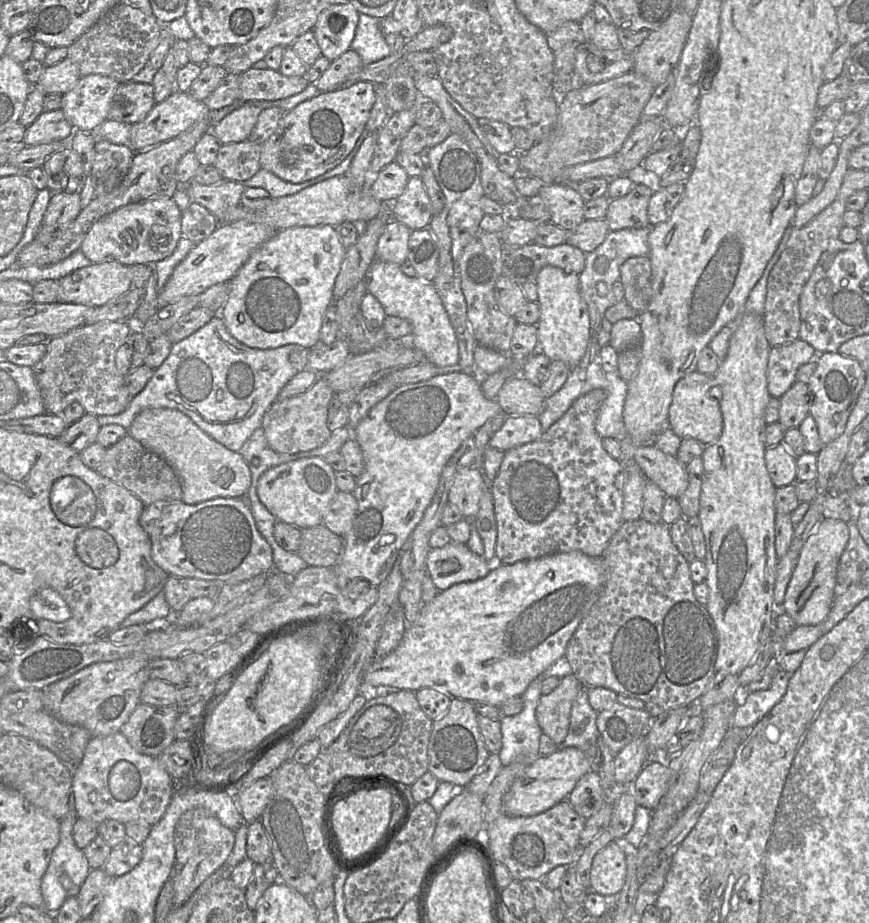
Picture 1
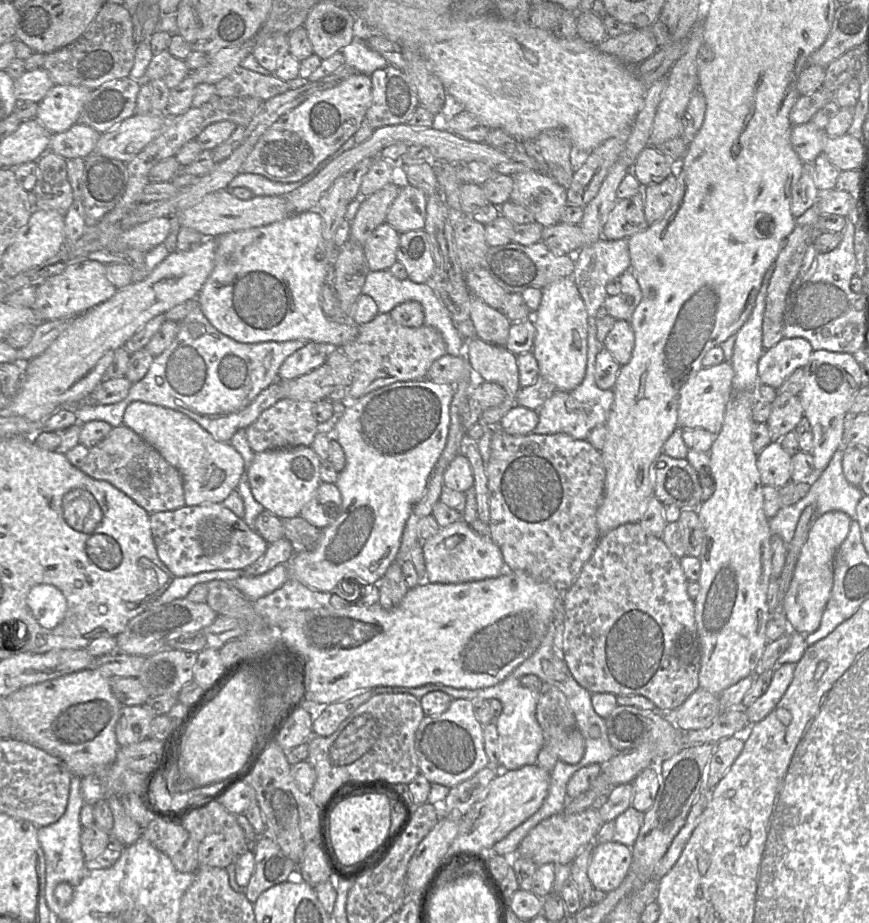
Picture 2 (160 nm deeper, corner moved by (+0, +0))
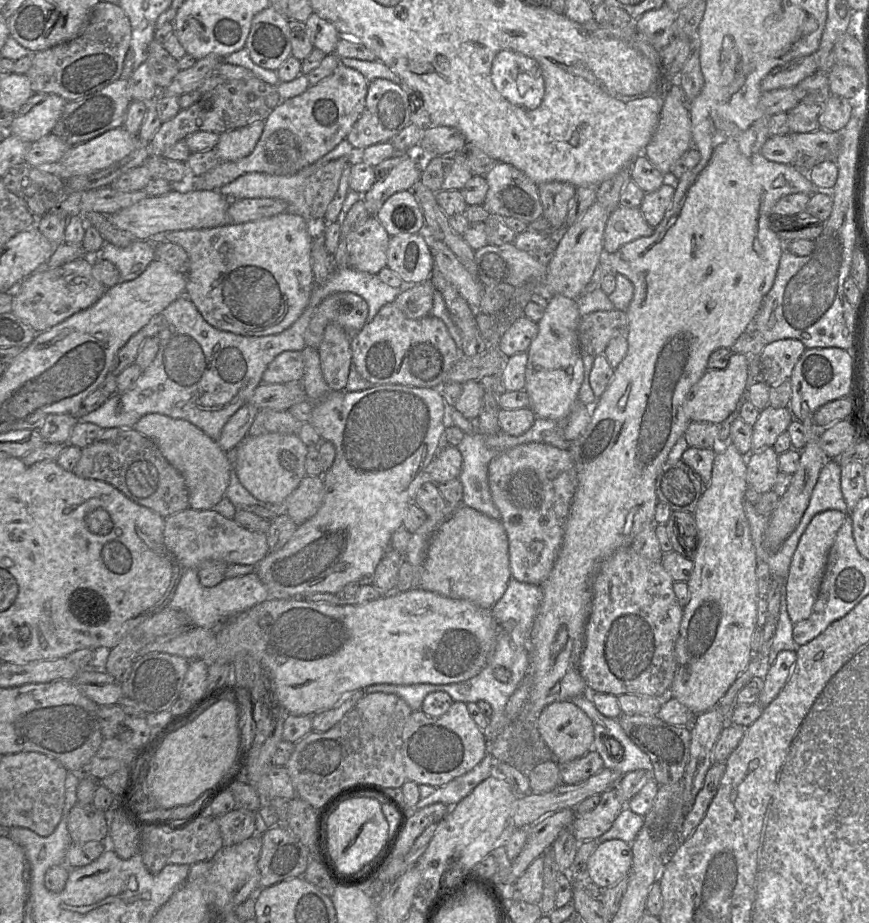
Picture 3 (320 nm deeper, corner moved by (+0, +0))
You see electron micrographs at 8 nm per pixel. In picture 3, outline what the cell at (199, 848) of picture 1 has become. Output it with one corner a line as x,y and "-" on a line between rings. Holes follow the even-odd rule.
234,809
229,813
215,817
219,826
223,847
239,844
256,834
256,812
246,809

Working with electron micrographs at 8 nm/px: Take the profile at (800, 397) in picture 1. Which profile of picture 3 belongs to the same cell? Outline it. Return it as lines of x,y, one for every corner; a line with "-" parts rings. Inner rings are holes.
768,405
761,410
757,421
752,426
752,452
772,447
777,437
787,431
793,419
788,407
774,408

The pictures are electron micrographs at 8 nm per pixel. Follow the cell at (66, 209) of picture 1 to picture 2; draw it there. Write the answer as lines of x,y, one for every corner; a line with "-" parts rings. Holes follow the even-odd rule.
35,209
3,254
1,269
12,278
56,255
67,242
64,219
65,216
55,210

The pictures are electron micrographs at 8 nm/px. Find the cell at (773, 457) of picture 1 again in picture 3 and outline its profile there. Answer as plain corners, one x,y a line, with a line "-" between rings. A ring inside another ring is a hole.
773,447
746,456
747,483
759,493
772,490
779,473
778,456

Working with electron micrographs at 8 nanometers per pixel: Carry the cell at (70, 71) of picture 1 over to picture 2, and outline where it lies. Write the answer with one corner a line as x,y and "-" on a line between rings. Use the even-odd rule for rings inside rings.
44,68
25,71
14,80
14,93
17,100
40,102
54,86

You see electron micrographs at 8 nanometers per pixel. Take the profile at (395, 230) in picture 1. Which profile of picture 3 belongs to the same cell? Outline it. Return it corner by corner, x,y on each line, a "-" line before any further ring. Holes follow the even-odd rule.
370,216
347,237
350,268
378,274
387,267
390,236
377,218

